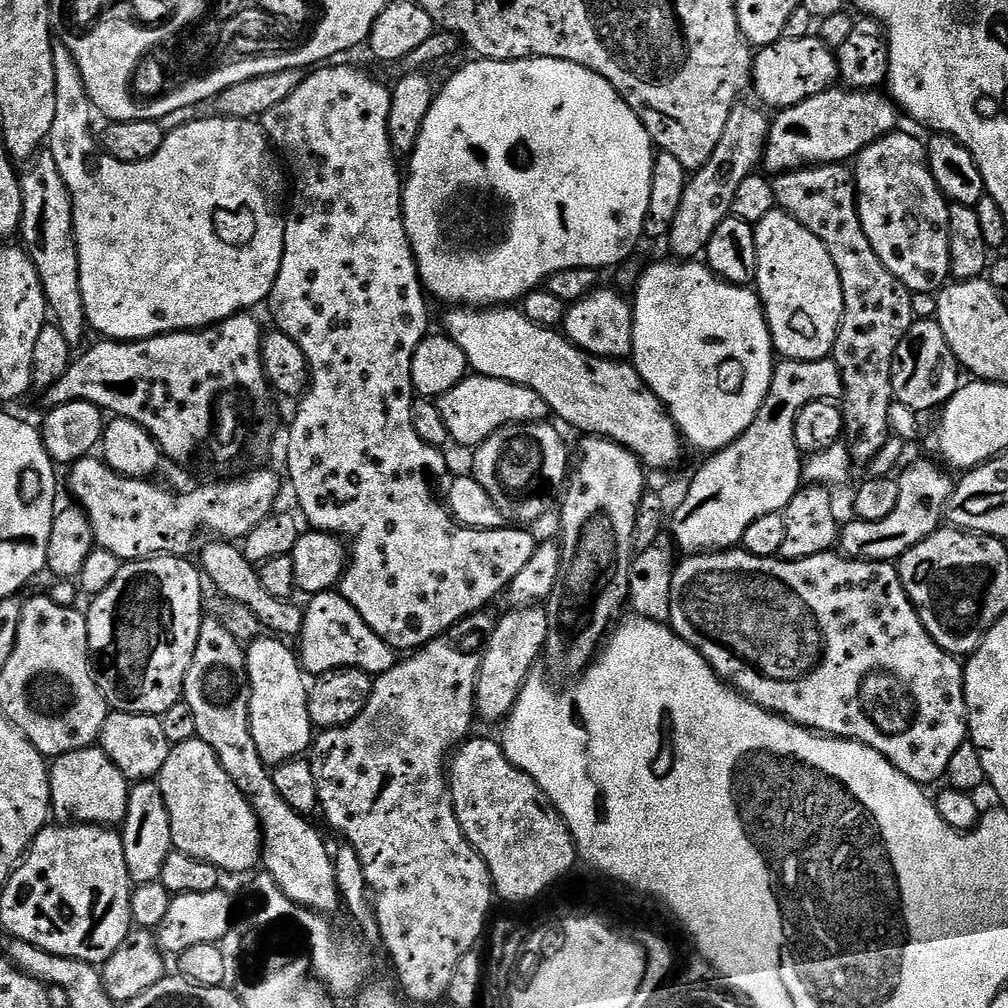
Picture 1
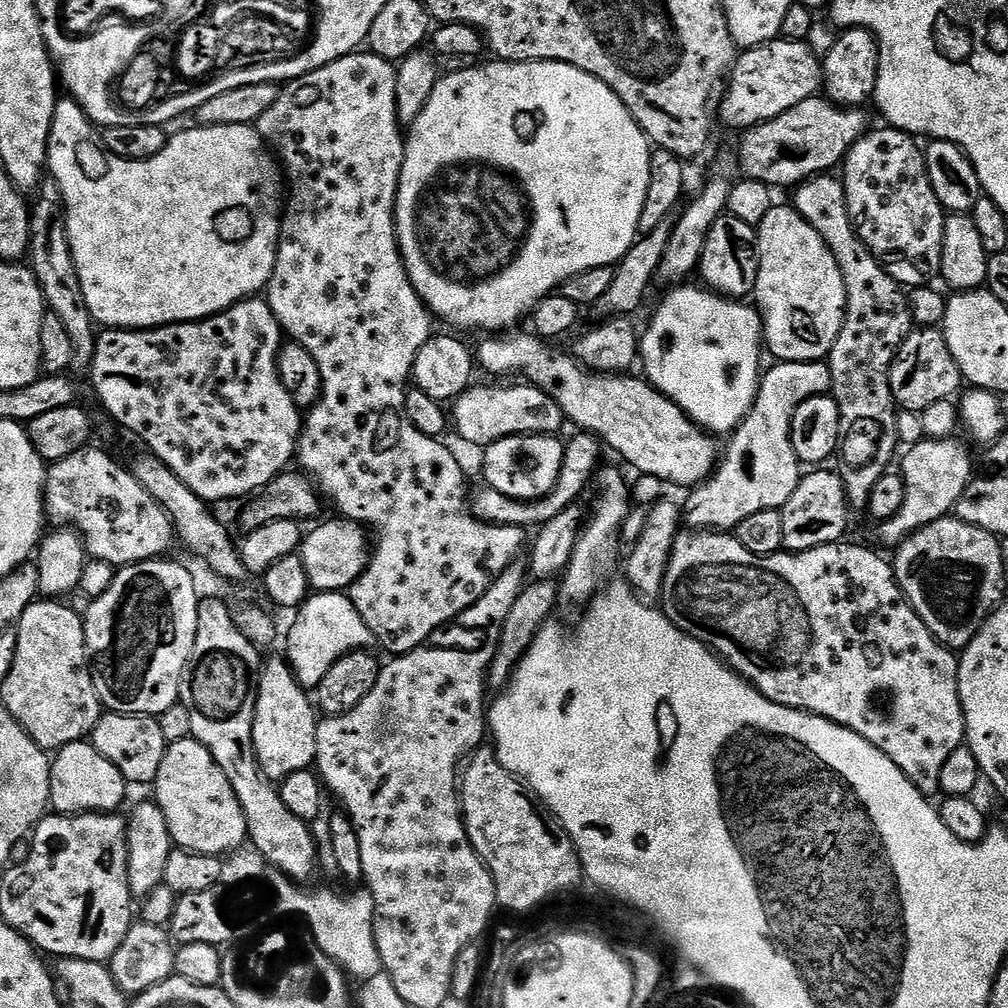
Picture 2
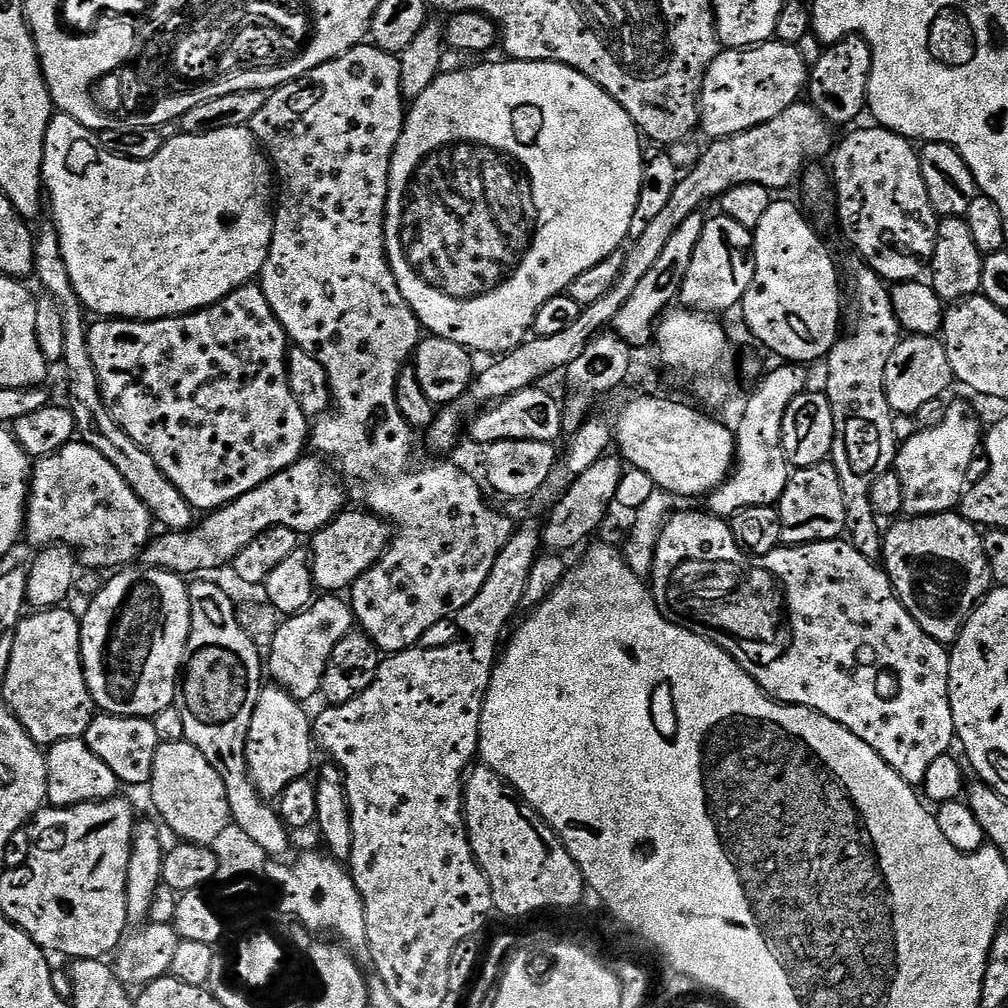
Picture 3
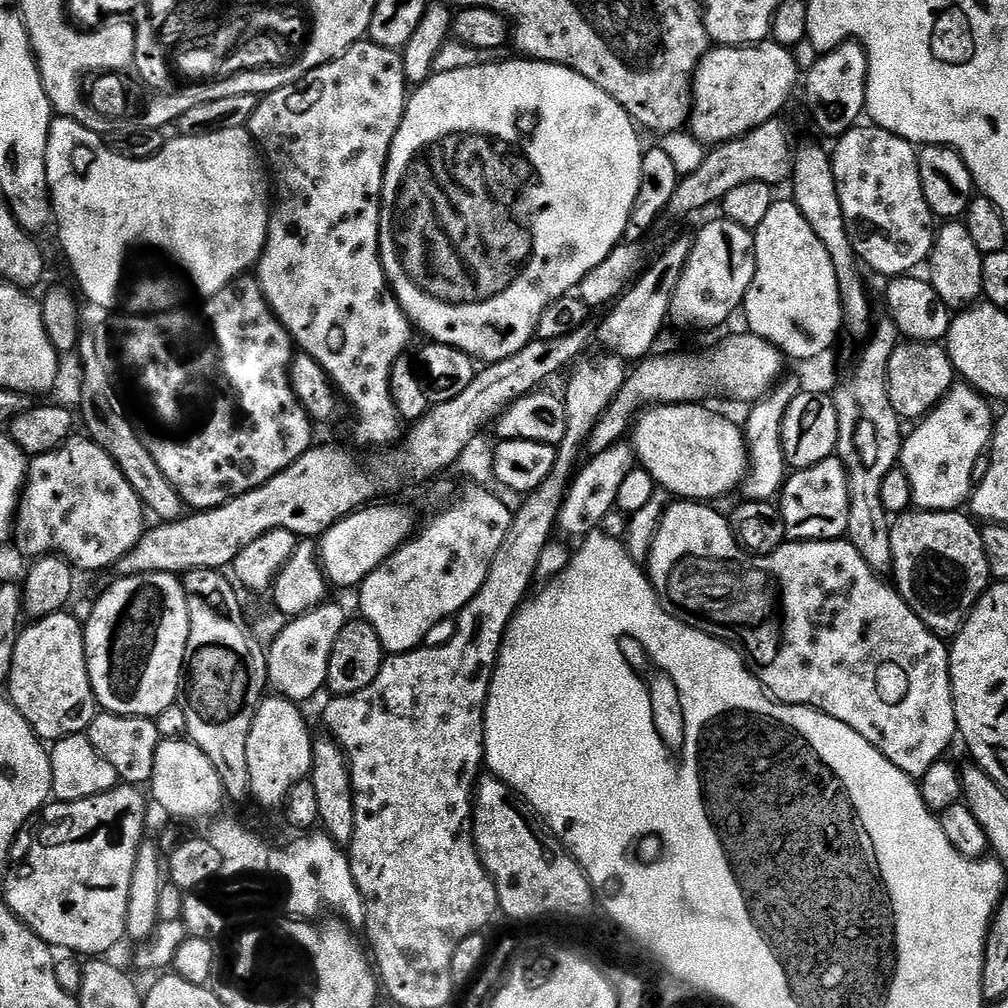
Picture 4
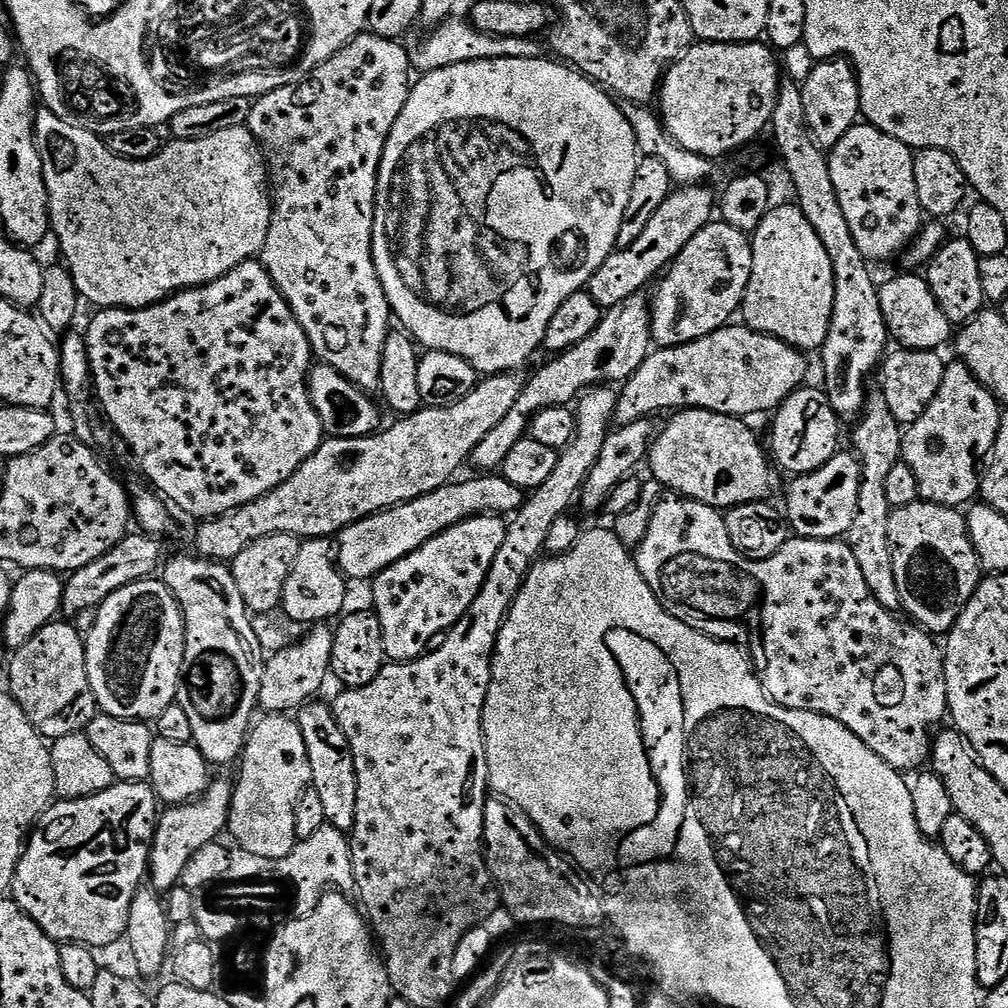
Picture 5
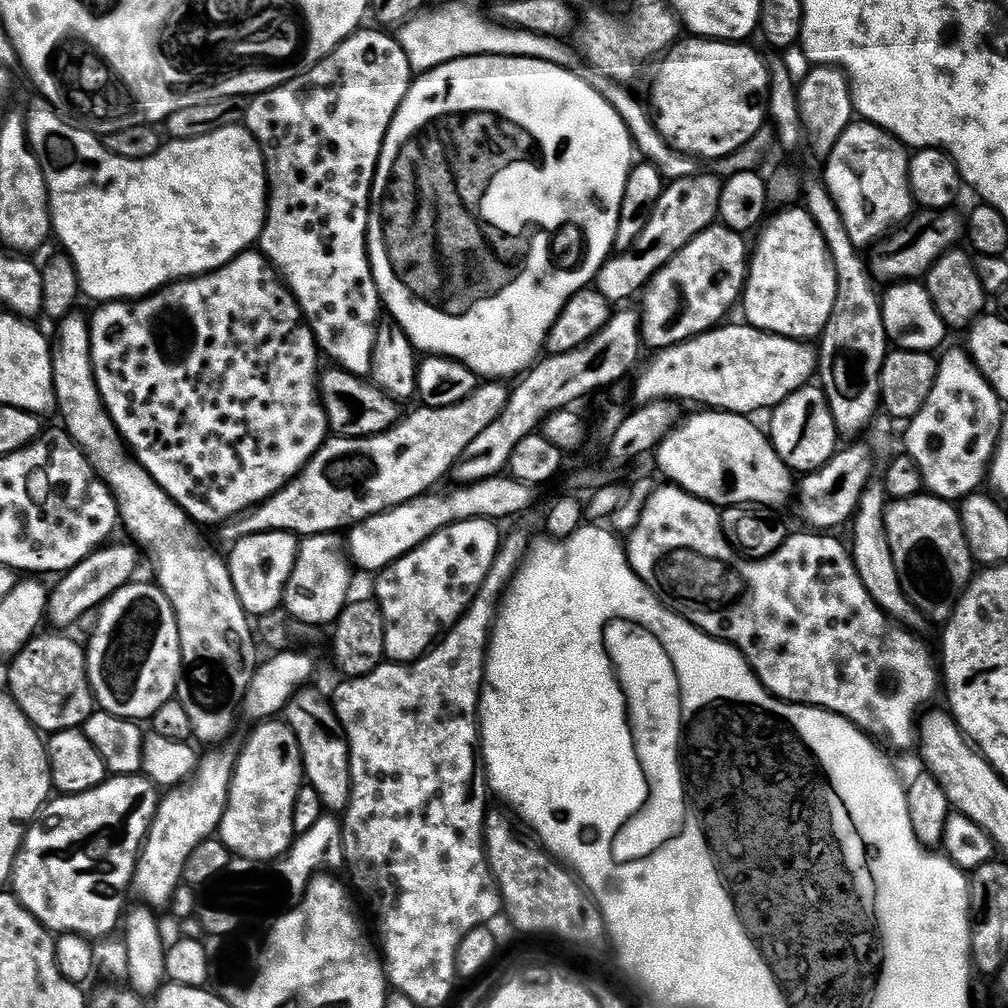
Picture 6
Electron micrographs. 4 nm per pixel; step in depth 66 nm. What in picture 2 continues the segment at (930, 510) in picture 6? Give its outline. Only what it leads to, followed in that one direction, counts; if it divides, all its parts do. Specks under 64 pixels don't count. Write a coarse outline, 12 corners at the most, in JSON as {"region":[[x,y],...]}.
{"region":[[949,514],[895,549],[896,581],[962,650],[1005,599],[1001,541]]}

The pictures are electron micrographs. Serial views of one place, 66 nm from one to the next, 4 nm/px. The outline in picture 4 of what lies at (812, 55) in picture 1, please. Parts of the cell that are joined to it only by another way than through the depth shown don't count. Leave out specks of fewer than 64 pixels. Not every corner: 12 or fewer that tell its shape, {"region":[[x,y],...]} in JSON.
{"region":[[775,42],[716,46],[690,80],[690,131],[736,140],[797,91]]}

